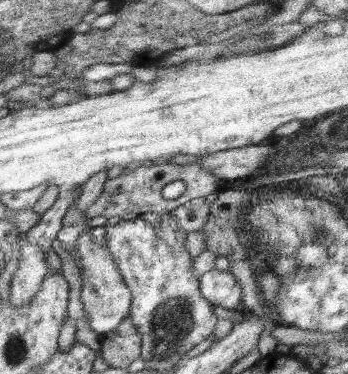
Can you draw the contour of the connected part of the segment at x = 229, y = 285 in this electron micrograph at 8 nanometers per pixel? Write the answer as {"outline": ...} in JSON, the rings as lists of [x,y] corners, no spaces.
{"outline":[[[213,268],[198,275],[201,295],[213,306],[237,309],[242,298],[239,281],[230,271]]]}

